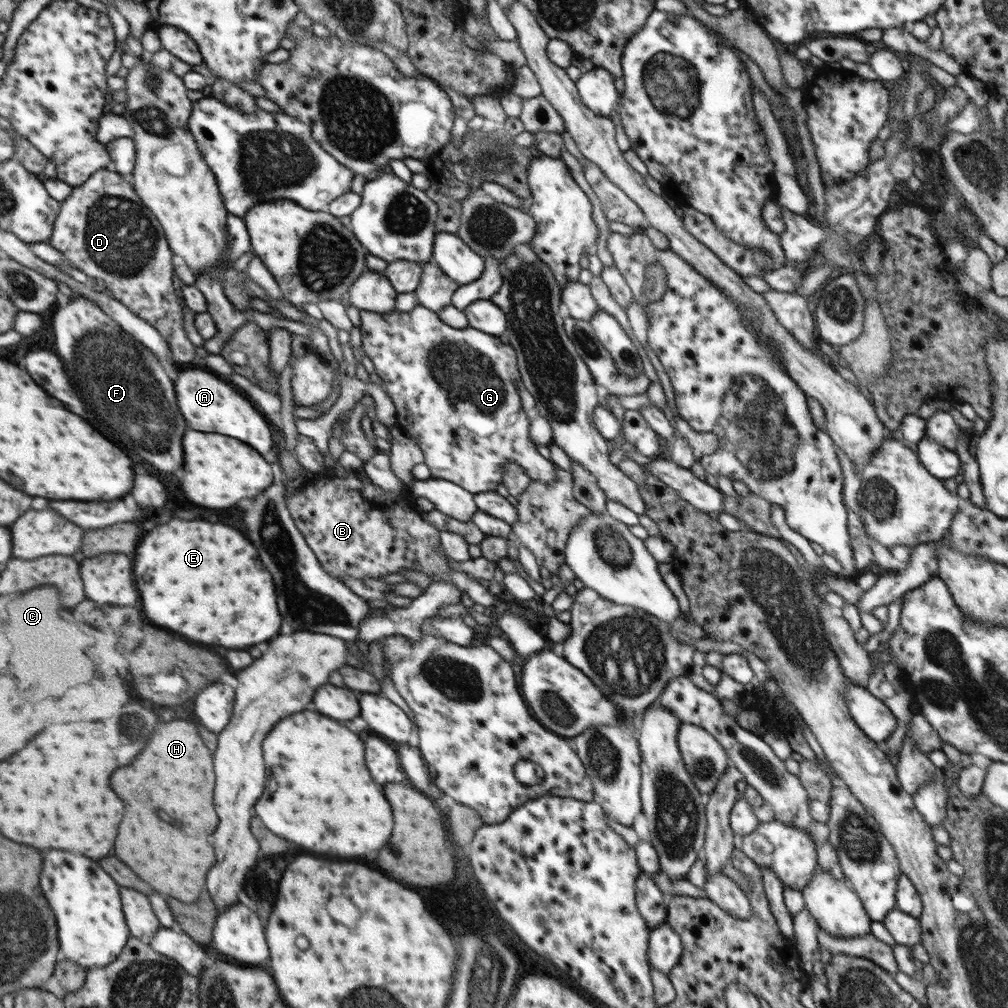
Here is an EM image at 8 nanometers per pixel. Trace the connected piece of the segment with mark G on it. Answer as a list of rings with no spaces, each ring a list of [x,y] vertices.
[[[420,304],[416,305],[410,312],[378,314],[374,311],[359,309],[359,313],[361,316],[359,328],[361,329],[362,335],[360,349],[372,360],[375,366],[375,373],[382,378],[383,389],[395,404],[397,428],[413,436],[420,450],[424,453],[424,463],[428,466],[432,477],[452,481],[454,484],[459,484],[472,494],[496,491],[496,486],[503,482],[502,466],[506,461],[515,462],[522,468],[525,468],[526,474],[531,480],[536,479],[537,481],[547,483],[555,477],[555,468],[553,467],[552,461],[538,453],[535,444],[530,438],[531,417],[524,412],[522,404],[520,403],[520,394],[518,393],[517,384],[519,384],[519,382],[522,383],[523,380],[518,368],[516,351],[512,348],[512,345],[502,343],[499,337],[472,327],[463,329],[452,328],[452,326],[444,324],[437,313]]]

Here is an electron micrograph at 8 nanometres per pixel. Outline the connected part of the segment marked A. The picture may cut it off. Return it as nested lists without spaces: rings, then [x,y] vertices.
[[[201,365],[196,368],[200,368],[200,370],[194,370],[194,368],[186,370],[174,382],[178,408],[184,414],[188,428],[198,430],[198,432],[216,432],[216,434],[238,438],[238,440],[246,442],[248,446],[252,446],[254,450],[258,450],[260,454],[274,452],[272,450],[274,448],[272,432],[270,432],[270,426],[264,420],[264,416],[244,396],[234,392],[232,386],[228,386],[226,382],[208,374],[208,370]]]

